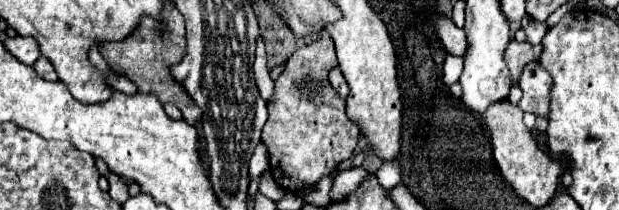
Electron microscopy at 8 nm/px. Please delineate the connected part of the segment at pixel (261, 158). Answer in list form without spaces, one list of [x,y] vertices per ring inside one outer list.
[[[263,141],[255,147],[253,151],[253,157],[249,161],[249,177],[255,179],[259,177],[263,171],[269,169],[269,153],[267,153],[267,147],[263,145]]]

